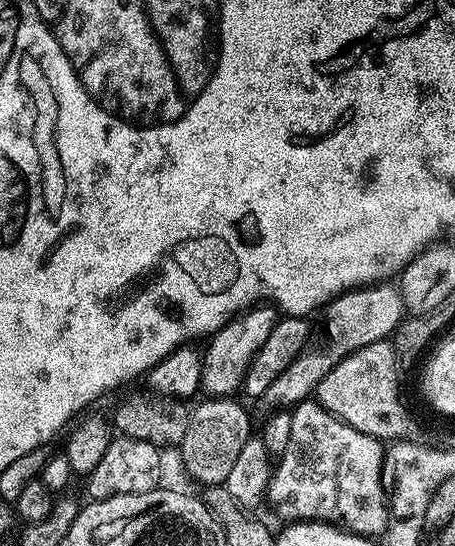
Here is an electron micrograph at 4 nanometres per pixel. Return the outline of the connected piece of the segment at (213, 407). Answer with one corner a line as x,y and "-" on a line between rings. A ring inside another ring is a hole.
210,396
190,411
188,432
180,443
182,462
192,477
202,482
203,487
221,486
228,480
228,472
236,465
240,448
252,437
250,414
230,396

